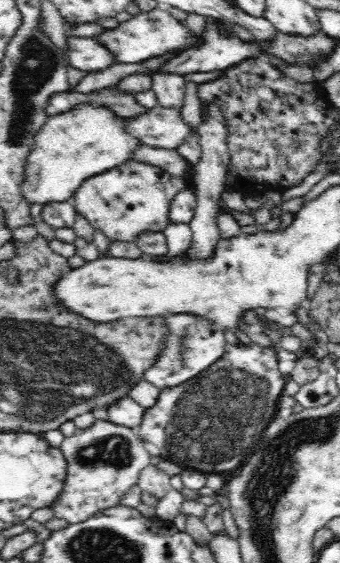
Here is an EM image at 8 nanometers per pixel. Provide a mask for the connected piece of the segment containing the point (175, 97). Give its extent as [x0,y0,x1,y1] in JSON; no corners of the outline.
[151,73,185,109]

